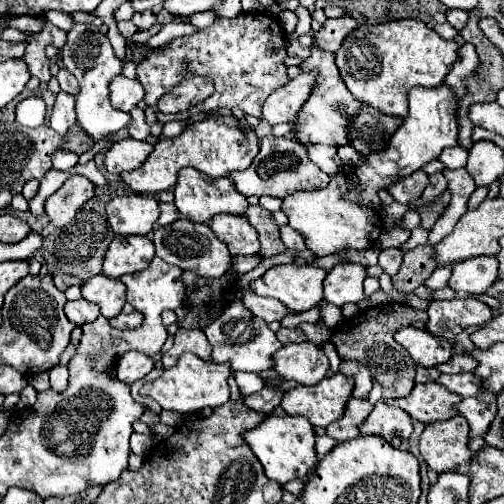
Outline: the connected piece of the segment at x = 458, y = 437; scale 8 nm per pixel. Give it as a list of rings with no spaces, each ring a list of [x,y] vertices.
[[[461,414],[449,420],[431,422],[425,426],[419,440],[421,456],[437,474],[451,472],[457,466],[467,464],[467,460],[471,458],[471,452],[467,448],[467,436],[469,424],[467,420],[463,420]]]

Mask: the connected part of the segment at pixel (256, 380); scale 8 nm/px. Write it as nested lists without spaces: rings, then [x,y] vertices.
[[[235,372],[235,382],[239,386],[241,396],[255,394],[263,388],[263,380],[257,374],[251,374],[251,372]]]

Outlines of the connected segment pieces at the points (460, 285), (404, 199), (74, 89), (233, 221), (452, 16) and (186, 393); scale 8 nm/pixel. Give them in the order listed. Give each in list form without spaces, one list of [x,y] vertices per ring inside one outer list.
[[[477,256],[459,264],[453,264],[453,276],[449,286],[459,294],[485,294],[491,284],[499,278],[499,262],[497,258]]]
[[[419,170],[419,172],[413,172],[413,174],[405,176],[405,178],[395,180],[393,184],[389,184],[387,190],[397,202],[409,204],[409,202],[413,202],[421,196],[425,186],[427,186],[427,174],[423,170]]]
[[[65,68],[59,70],[59,74],[57,74],[57,82],[59,82],[61,90],[67,92],[67,94],[77,94],[77,92],[79,92],[79,84],[77,84],[75,76],[69,74]]]
[[[219,214],[209,222],[215,236],[227,244],[231,256],[253,256],[259,252],[257,230],[245,216]]]
[[[459,8],[457,10],[447,10],[447,22],[457,30],[461,30],[467,24],[467,18],[469,18],[469,14],[465,10],[459,10]]]
[[[185,352],[173,368],[165,370],[163,376],[159,376],[153,382],[145,382],[141,386],[141,396],[151,396],[153,400],[159,402],[159,406],[163,410],[173,410],[179,414],[193,414],[207,406],[217,408],[217,406],[229,402],[229,398],[231,398],[229,384],[227,384],[229,374],[231,374],[231,368],[227,364],[205,362],[191,352]]]

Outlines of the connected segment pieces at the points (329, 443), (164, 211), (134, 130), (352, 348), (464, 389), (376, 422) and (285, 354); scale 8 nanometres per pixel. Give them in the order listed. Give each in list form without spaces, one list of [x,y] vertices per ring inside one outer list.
[[[315,436],[315,450],[319,454],[319,458],[323,458],[325,454],[329,454],[333,448],[337,446],[335,440],[331,440],[331,436]]]
[[[159,202],[159,210],[161,210],[161,216],[157,220],[159,226],[167,226],[167,224],[171,224],[171,222],[175,222],[179,218],[179,210],[175,208],[175,204]]]
[[[135,106],[131,112],[131,124],[129,124],[129,136],[133,136],[135,140],[147,140],[147,136],[151,134],[151,128],[147,126],[145,122],[145,116],[143,116],[143,110],[139,106]]]
[[[389,302],[383,306],[367,308],[365,312],[357,314],[351,320],[343,320],[339,326],[333,328],[331,342],[335,344],[341,358],[353,358],[363,362],[373,376],[373,388],[369,392],[369,402],[375,404],[377,400],[387,398],[403,398],[407,396],[415,386],[415,362],[409,358],[409,354],[393,340],[393,334],[399,328],[405,328],[413,324],[415,320],[427,320],[425,310],[415,310],[407,304]]]
[[[463,372],[463,374],[441,374],[437,378],[439,384],[443,384],[447,390],[459,394],[461,398],[467,396],[475,396],[479,392],[483,392],[483,380],[479,380],[479,376],[475,376],[473,372]]]
[[[377,402],[369,418],[361,424],[361,434],[379,434],[387,442],[397,444],[397,448],[403,448],[403,440],[409,438],[413,432],[411,416],[399,408],[387,406],[385,402]]]
[[[313,342],[287,344],[275,352],[275,370],[283,380],[295,380],[305,386],[321,382],[329,372],[329,360],[321,346]]]

